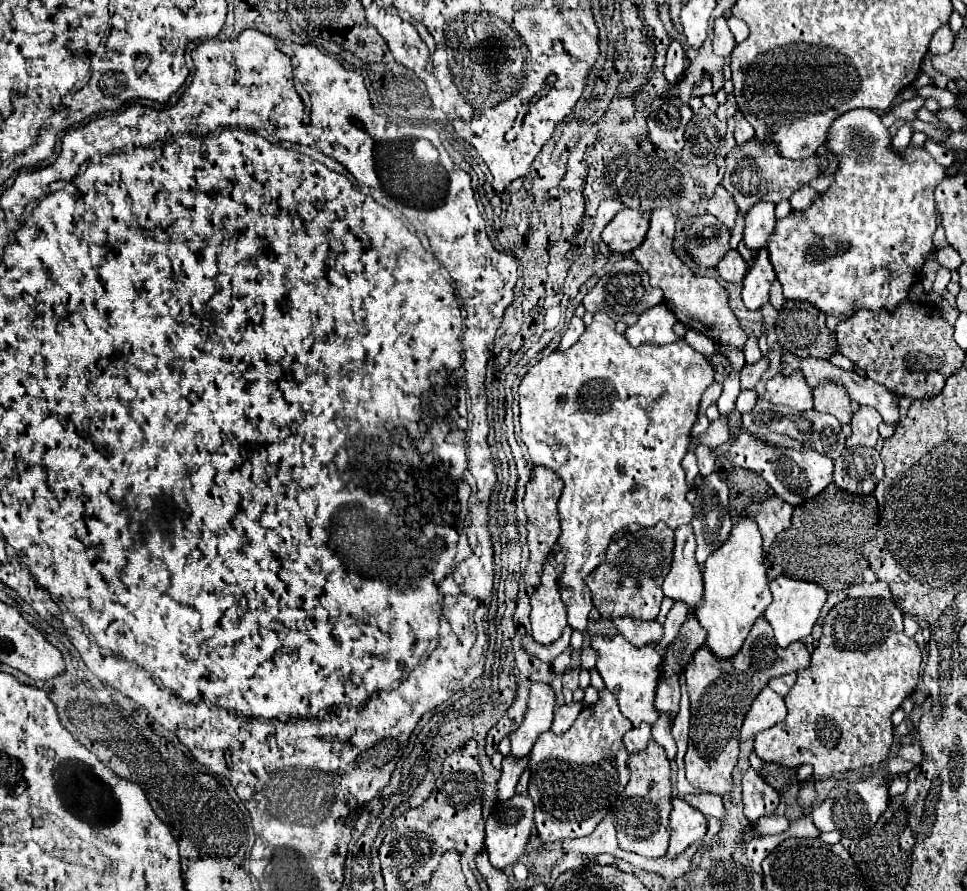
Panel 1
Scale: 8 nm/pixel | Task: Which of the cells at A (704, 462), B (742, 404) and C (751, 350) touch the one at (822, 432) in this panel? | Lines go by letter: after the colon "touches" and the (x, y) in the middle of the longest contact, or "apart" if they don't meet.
A: apart
B: touches (752, 407)
C: apart

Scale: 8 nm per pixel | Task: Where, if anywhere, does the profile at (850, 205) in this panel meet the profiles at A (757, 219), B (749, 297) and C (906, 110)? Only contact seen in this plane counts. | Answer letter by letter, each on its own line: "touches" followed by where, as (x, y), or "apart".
A: touches (771, 234)
B: touches (771, 262)
C: touches (882, 123)

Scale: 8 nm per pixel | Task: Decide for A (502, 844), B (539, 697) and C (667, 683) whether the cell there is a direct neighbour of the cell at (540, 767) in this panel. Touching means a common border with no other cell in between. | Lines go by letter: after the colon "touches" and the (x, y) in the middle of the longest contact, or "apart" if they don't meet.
A: touches (533, 812)
B: touches (537, 738)
C: apart

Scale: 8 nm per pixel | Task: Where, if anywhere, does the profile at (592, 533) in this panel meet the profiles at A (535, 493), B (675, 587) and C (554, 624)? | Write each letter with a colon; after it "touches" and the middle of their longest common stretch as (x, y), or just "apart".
A: touches (557, 502)
B: touches (682, 524)
C: touches (560, 589)

